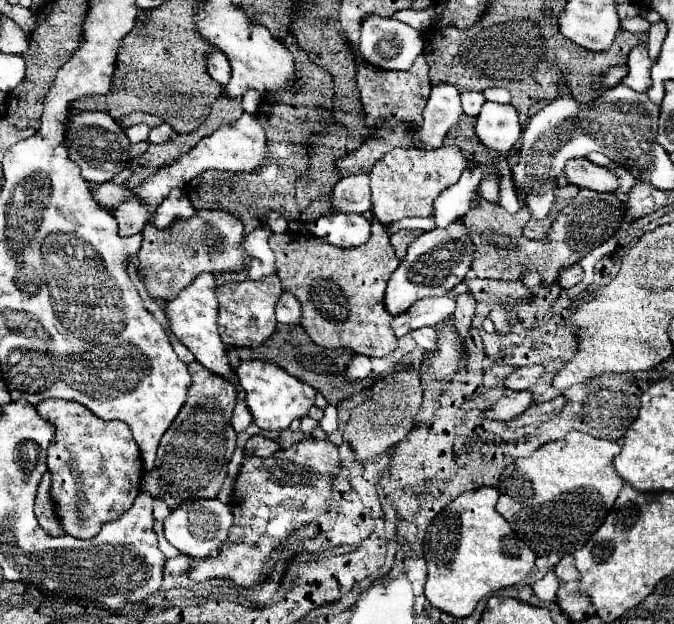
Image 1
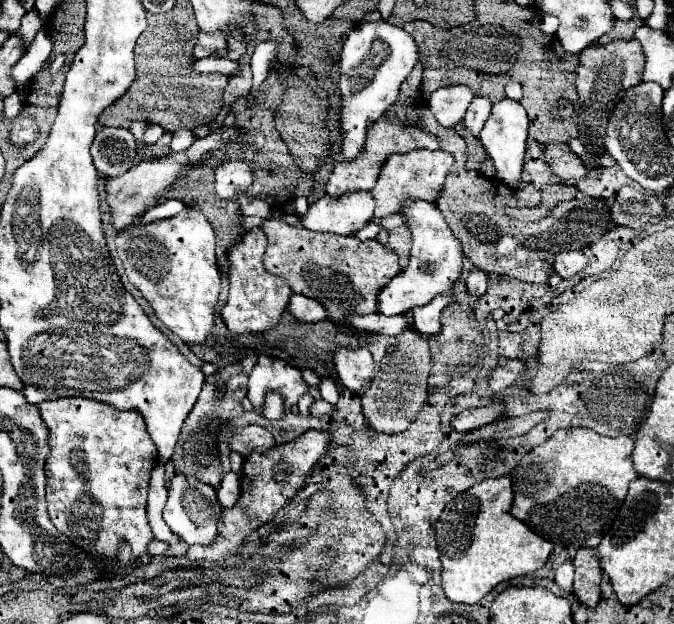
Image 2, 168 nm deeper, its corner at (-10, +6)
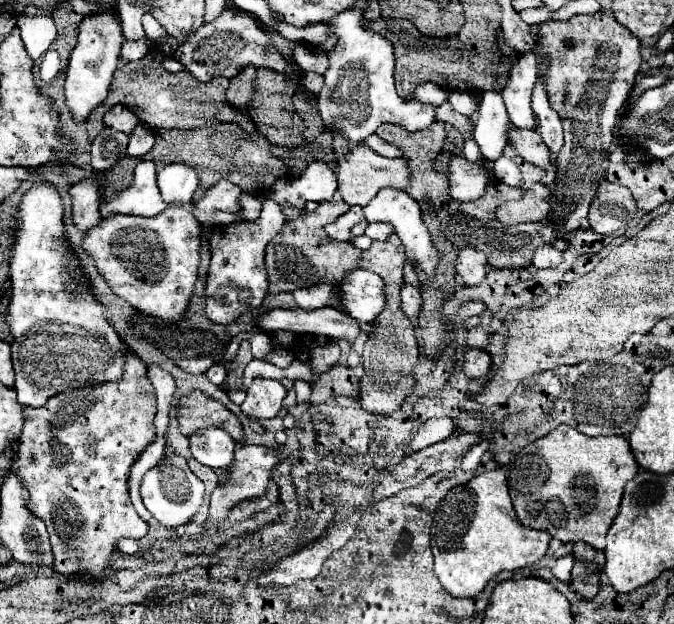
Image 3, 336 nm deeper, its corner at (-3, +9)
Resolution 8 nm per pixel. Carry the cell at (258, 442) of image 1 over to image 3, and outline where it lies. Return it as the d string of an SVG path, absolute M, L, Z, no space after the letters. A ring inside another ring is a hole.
M199 390L179 400L177 418L179 418L179 432L183 436L189 436L189 432L197 432L199 428L213 426L229 432L235 442L243 440L243 428L239 418L233 412L229 412L221 402Z

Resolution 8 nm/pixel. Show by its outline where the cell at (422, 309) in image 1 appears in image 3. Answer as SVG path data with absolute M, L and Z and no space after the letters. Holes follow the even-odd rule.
M333 306L317 310L271 310L263 314L255 326L267 334L275 330L289 330L295 334L323 334L329 338L345 338L349 342L353 342L361 332L361 326L357 322Z

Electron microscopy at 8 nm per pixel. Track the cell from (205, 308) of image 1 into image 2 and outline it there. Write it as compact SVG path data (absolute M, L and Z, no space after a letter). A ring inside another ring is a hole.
M184 209L176 217L120 231L116 247L130 283L140 289L162 323L188 345L204 343L214 331L222 287L210 221L196 209Z

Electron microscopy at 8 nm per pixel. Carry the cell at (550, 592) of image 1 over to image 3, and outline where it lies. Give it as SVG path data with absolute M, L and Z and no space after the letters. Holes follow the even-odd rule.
M571 554L569 556L563 556L563 558L555 560L555 564L553 564L553 576L557 580L561 580L561 582L569 582L571 568L573 568L573 556Z

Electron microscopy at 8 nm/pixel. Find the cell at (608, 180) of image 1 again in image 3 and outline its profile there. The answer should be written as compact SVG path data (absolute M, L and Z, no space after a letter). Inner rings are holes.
M509 128L507 142L515 148L517 156L521 156L525 162L531 162L539 168L547 168L551 160L551 152L541 142L541 134L537 130L521 130L521 128Z

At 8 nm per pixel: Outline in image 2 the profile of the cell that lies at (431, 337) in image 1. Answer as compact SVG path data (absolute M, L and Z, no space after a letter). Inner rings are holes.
M438 295L428 305L412 309L414 313L414 329L420 335L436 335L440 331L440 311L450 303L446 295Z

